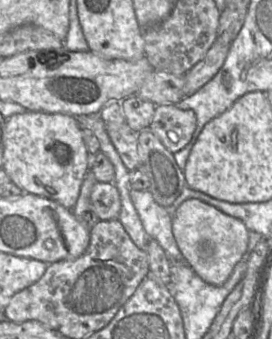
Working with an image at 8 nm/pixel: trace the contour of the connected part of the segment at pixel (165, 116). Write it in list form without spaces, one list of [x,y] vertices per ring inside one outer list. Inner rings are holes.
[[[156,105],[148,128],[174,154],[190,142],[196,116],[192,110],[180,110],[175,105]]]

